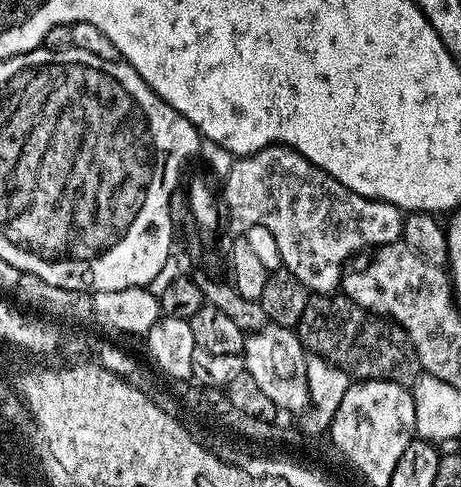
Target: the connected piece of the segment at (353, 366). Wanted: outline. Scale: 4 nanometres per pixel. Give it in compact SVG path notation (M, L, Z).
M343 294L313 295L298 325L298 335L309 353L329 360L360 380L385 380L411 386L422 375L414 342L410 342L406 330L400 324L369 315Z

